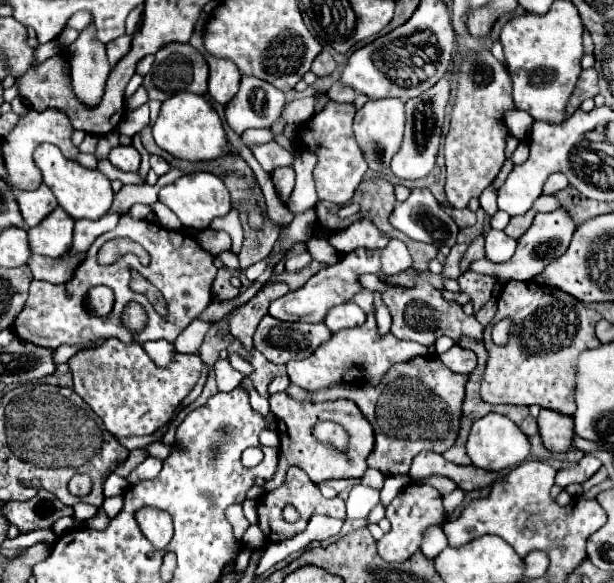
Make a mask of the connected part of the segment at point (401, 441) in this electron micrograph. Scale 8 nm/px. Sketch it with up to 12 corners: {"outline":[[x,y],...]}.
{"outline":[[428,354],[376,388],[338,386],[298,402],[352,400],[374,428],[368,466],[408,474],[460,432],[466,374]]}

